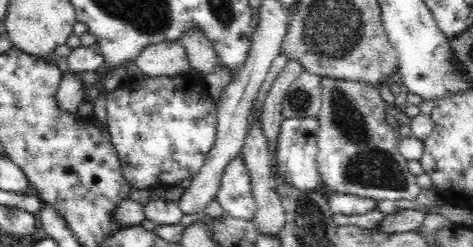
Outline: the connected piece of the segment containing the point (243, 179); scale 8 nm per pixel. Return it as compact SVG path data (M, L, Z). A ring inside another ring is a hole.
M241 151L226 163L215 200L224 208L225 215L234 219L250 222L256 214L251 177Z

